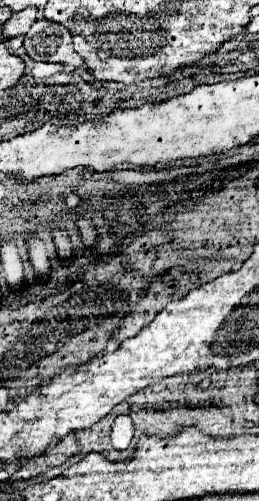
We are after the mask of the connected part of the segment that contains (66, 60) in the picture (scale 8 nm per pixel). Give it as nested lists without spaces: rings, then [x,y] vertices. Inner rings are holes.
[[[36,20],[24,36],[24,50],[32,60],[84,66],[84,60],[72,46],[72,36],[66,28],[50,20]]]

